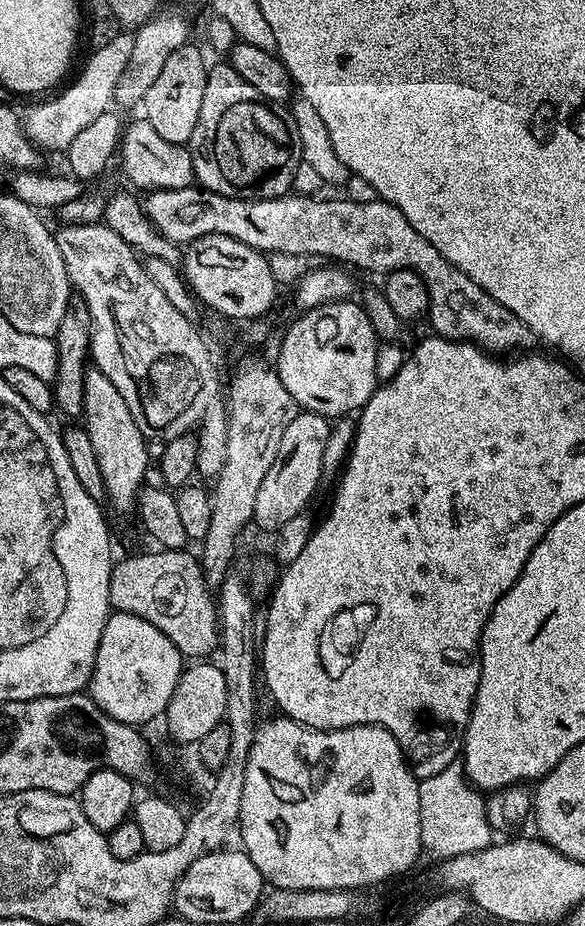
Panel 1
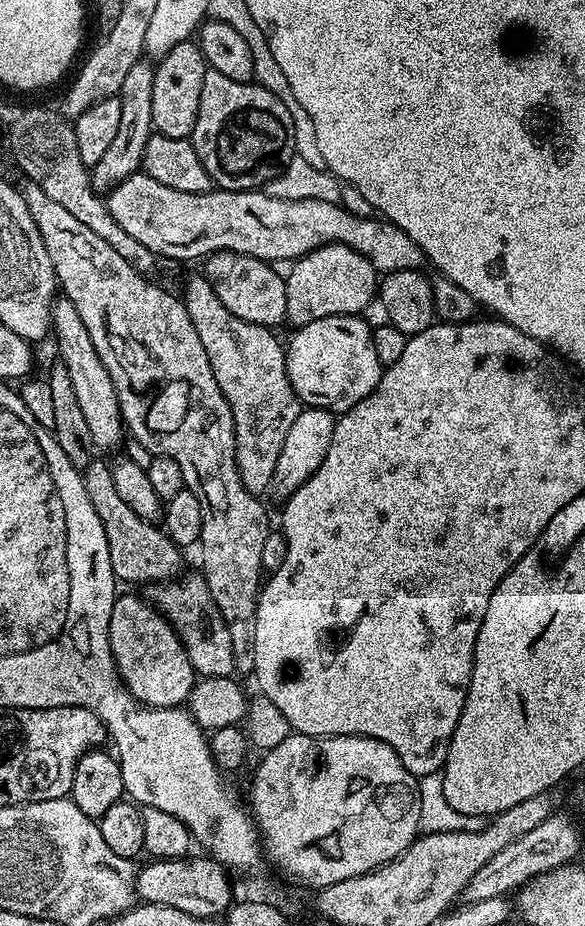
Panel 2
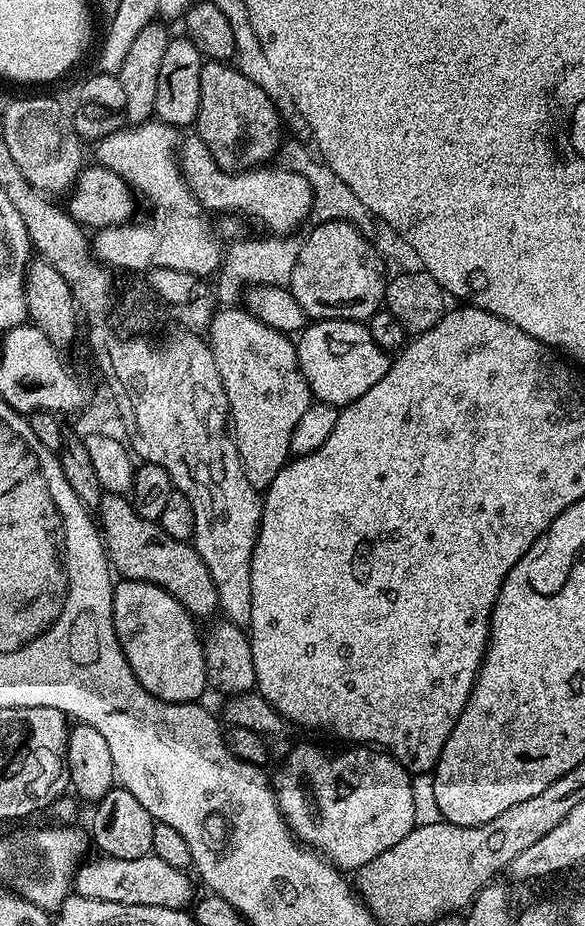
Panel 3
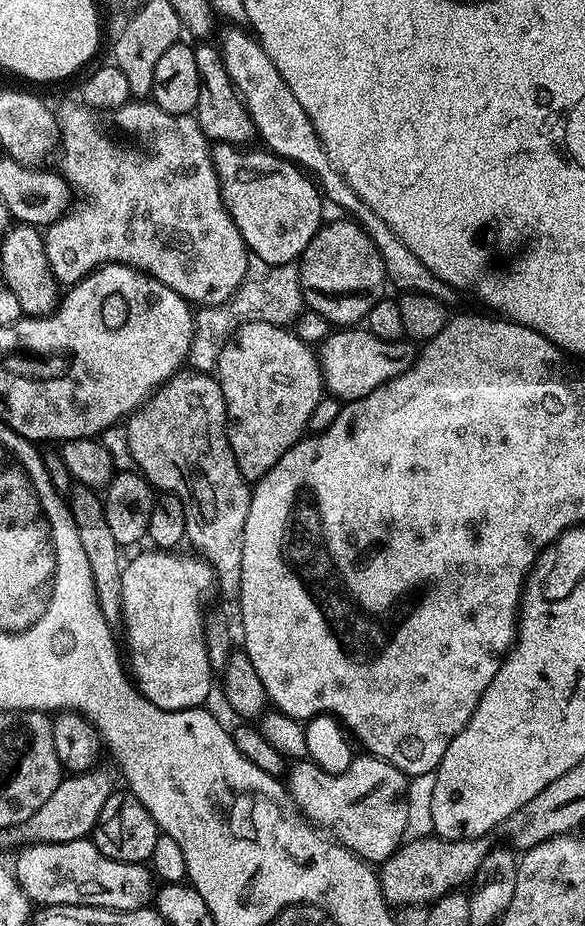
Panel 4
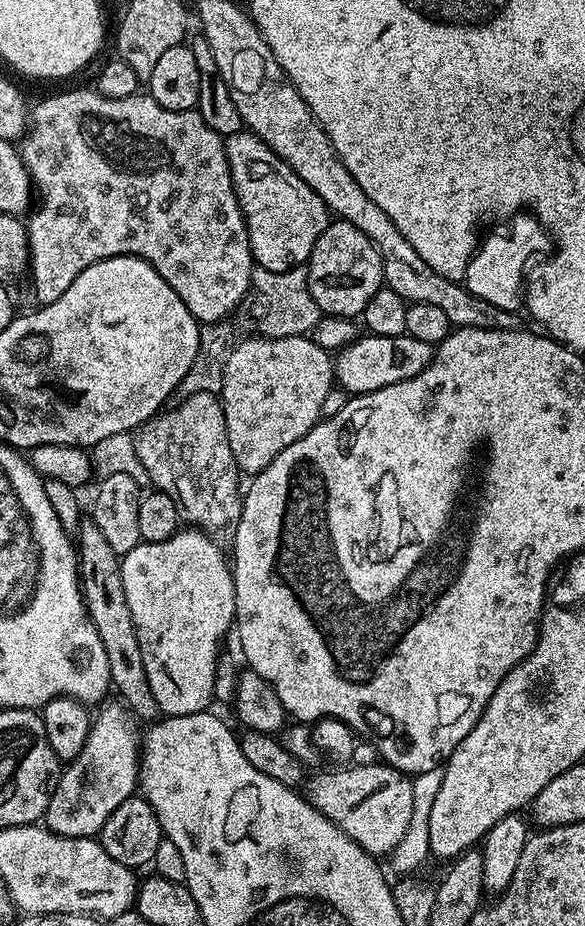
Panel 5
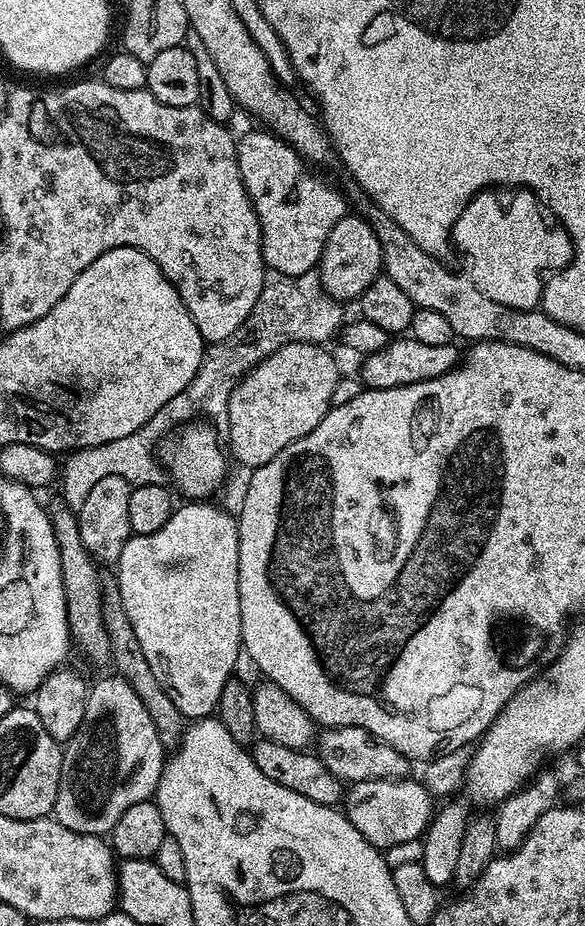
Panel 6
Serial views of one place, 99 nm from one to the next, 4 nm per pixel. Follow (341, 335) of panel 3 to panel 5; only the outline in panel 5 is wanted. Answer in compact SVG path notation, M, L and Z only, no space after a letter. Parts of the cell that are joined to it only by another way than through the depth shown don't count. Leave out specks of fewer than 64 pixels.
M361 334L352 343L341 348L334 356L334 380L349 394L373 392L386 386L394 386L394 382L402 382L422 374L432 360L433 345L418 342L418 338L409 336L374 336Z

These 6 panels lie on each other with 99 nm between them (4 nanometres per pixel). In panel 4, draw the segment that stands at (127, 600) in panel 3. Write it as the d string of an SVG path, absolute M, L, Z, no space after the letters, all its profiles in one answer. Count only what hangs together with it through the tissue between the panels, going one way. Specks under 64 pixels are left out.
M151 551L140 552L123 565L120 614L128 639L126 660L136 687L154 706L162 710L198 708L211 694L214 679L210 658L206 658L204 612L200 608L200 595L213 587L214 573L195 555Z

